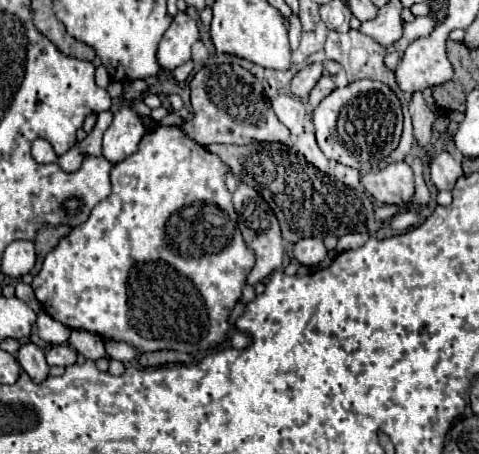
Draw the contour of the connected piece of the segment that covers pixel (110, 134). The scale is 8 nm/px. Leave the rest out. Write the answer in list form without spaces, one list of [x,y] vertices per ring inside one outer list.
[[[122,103],[114,111],[114,119],[104,133],[104,143],[102,143],[104,157],[112,165],[118,161],[124,161],[130,153],[138,149],[138,143],[144,133],[146,129],[138,119],[138,115],[130,109],[128,103]]]

